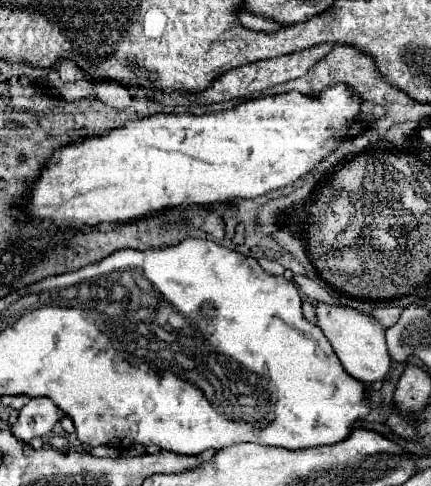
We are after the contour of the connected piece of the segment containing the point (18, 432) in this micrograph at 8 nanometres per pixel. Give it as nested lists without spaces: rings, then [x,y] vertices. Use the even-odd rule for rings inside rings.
[[[32,398],[20,410],[12,434],[22,442],[30,442],[34,436],[44,436],[46,432],[50,432],[60,418],[62,412],[50,398]]]

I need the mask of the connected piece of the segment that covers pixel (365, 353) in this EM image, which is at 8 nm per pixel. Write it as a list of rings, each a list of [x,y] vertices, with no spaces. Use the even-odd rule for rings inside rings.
[[[314,302],[314,310],[316,310],[316,326],[324,332],[334,354],[338,356],[342,368],[352,378],[366,382],[366,384],[386,378],[392,360],[386,350],[386,336],[384,336],[386,328],[378,320],[368,316],[366,312],[360,312],[360,310],[354,310],[348,306],[340,306],[340,304]]]

